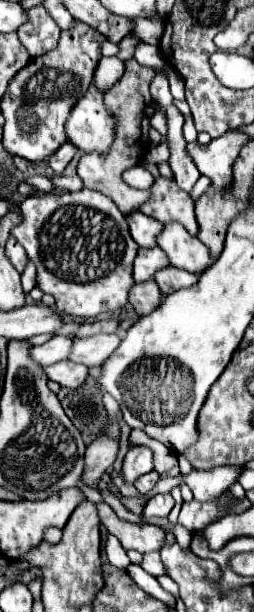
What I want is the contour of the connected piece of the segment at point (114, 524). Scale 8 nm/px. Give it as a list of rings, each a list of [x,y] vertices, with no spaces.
[[[98,504],[98,512],[100,512],[100,520],[102,524],[108,528],[110,534],[114,534],[120,544],[126,550],[136,550],[136,552],[152,552],[152,550],[160,550],[164,544],[164,530],[160,526],[150,526],[150,524],[130,524],[120,520],[114,510],[108,504]]]

